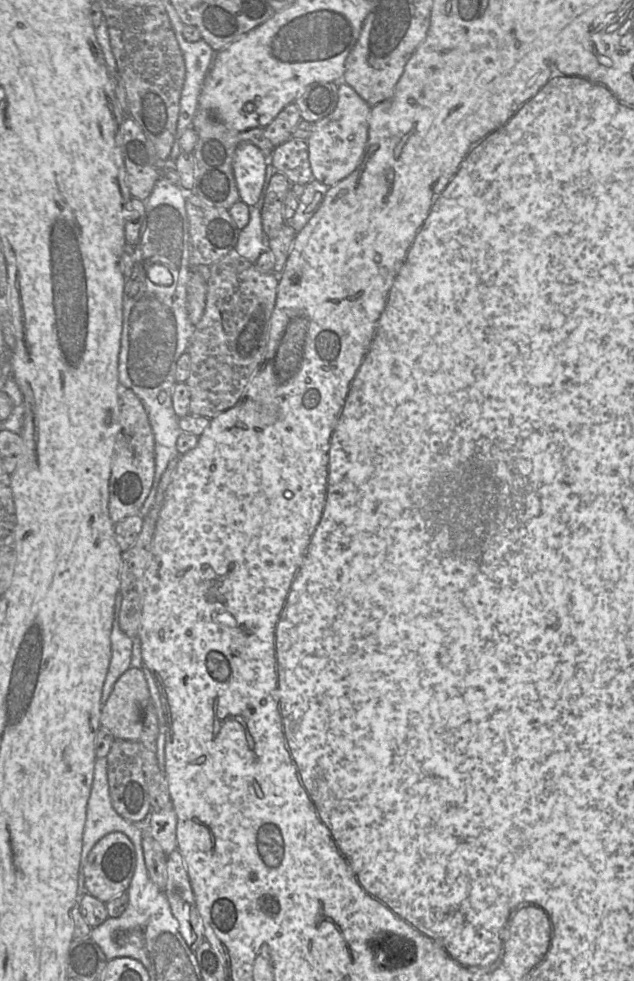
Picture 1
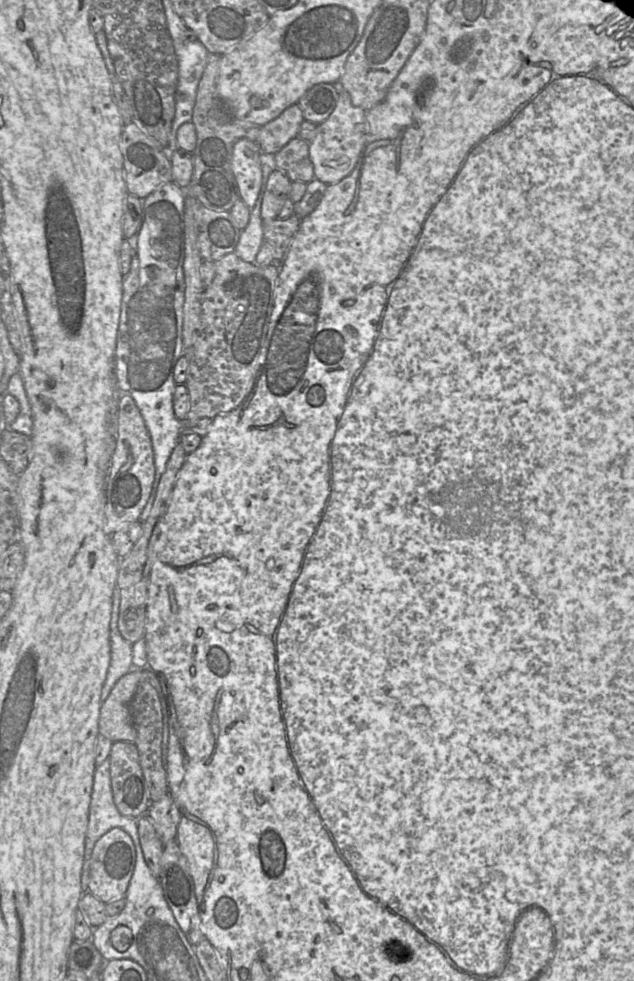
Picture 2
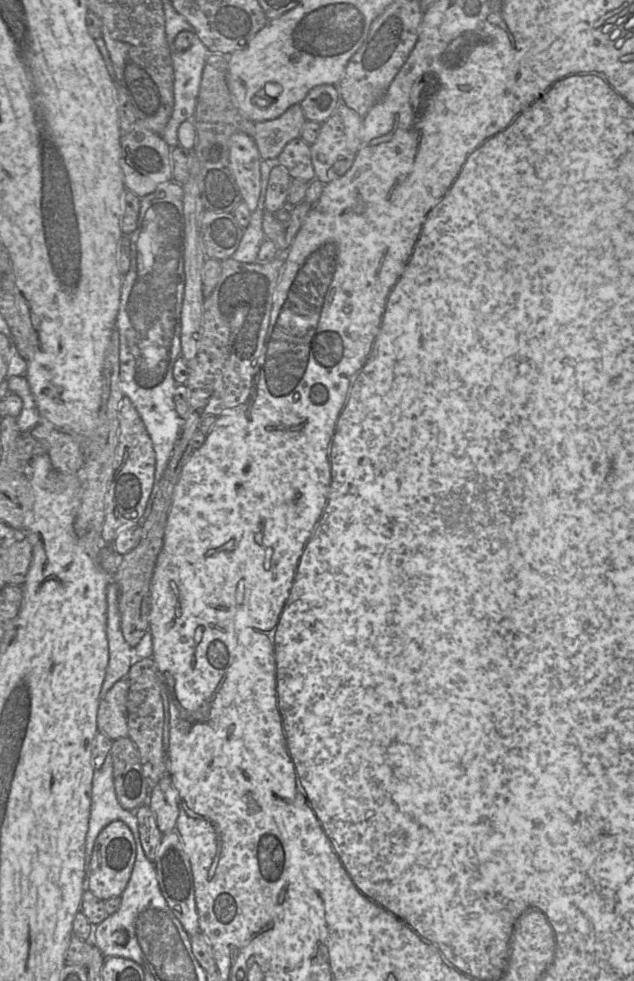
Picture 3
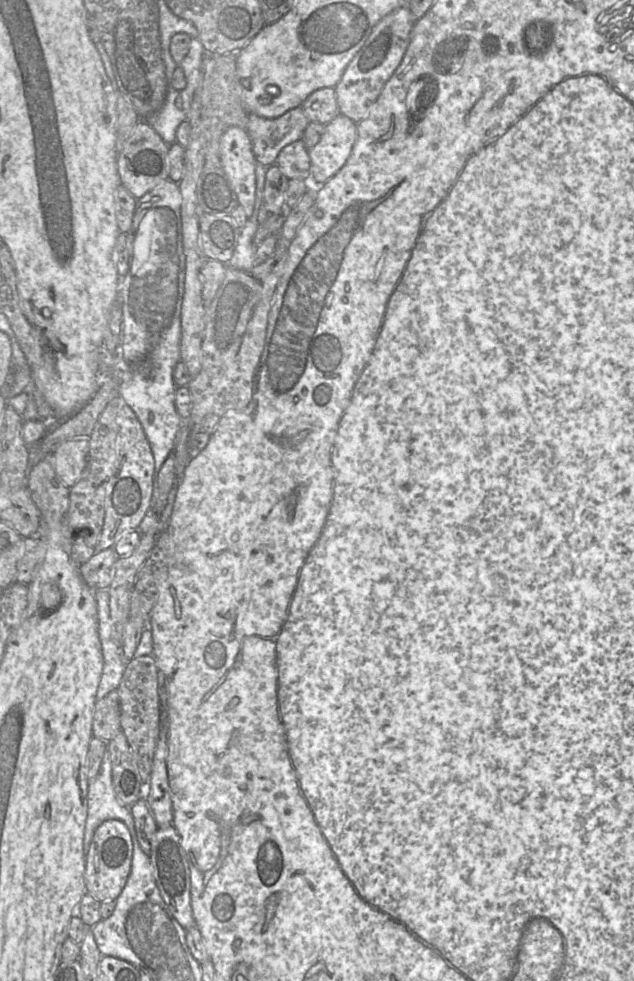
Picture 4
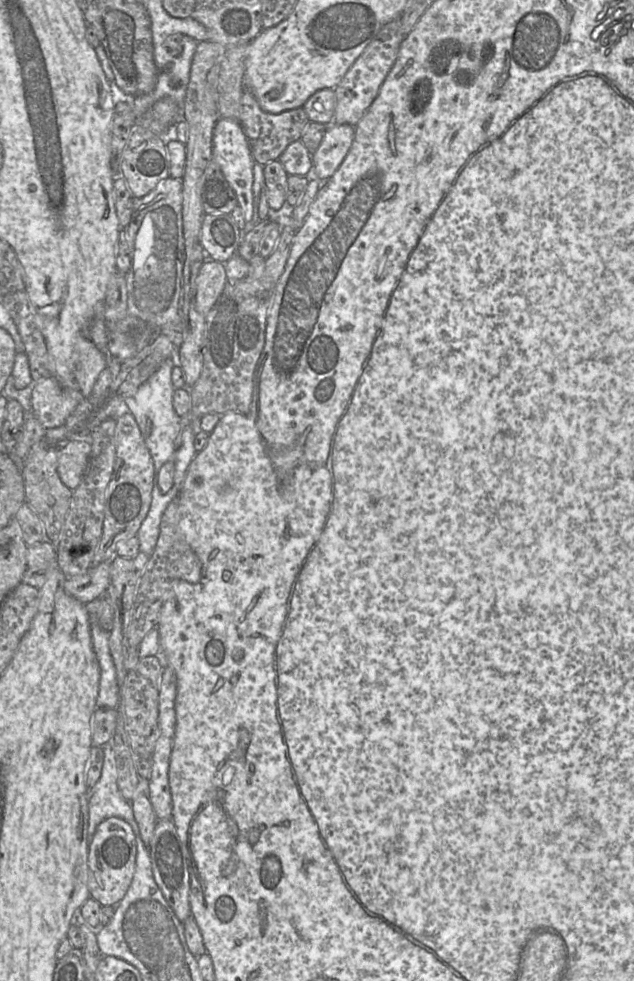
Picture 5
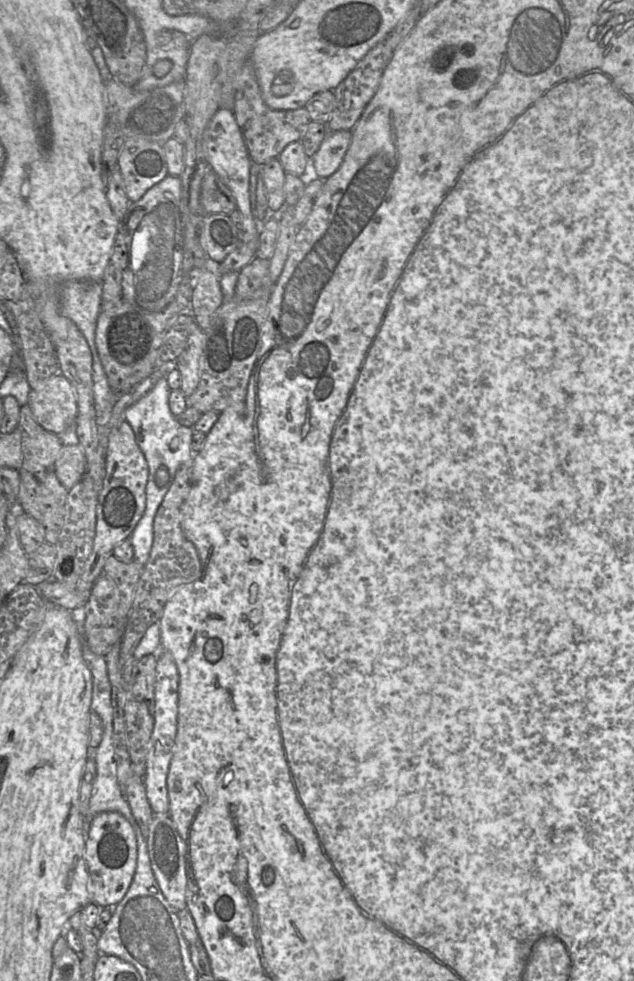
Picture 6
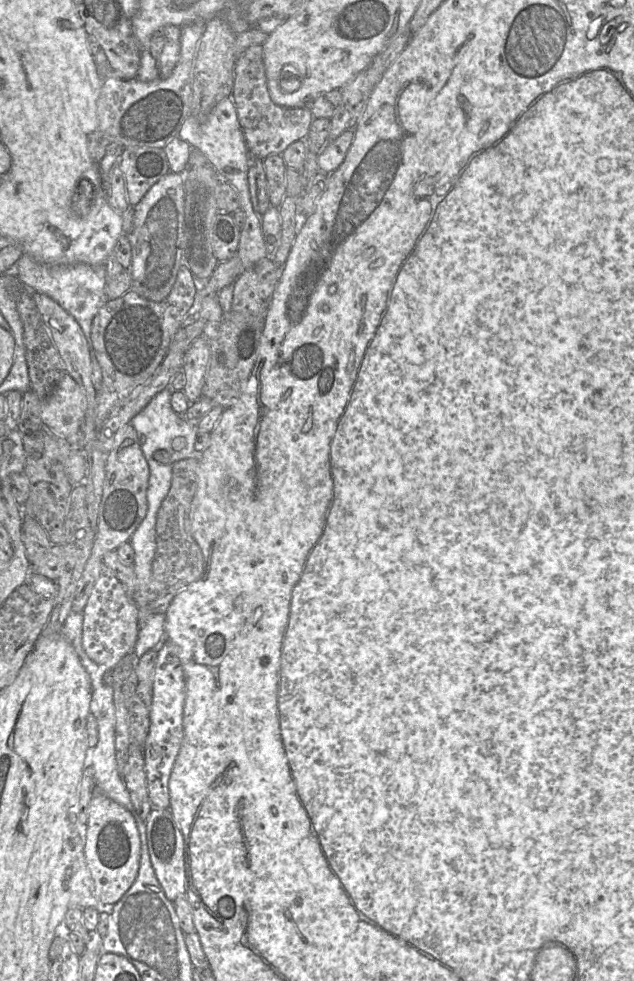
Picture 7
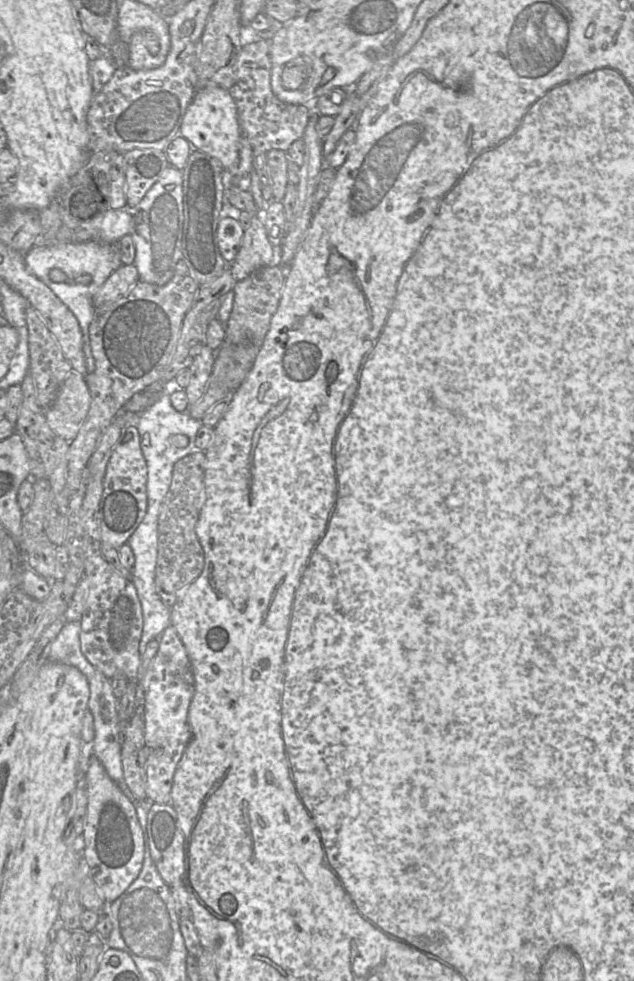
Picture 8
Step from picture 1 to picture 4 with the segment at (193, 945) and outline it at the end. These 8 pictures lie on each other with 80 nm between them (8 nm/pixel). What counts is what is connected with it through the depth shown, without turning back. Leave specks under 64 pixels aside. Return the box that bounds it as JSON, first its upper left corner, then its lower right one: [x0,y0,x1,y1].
[150,825,195,928]

